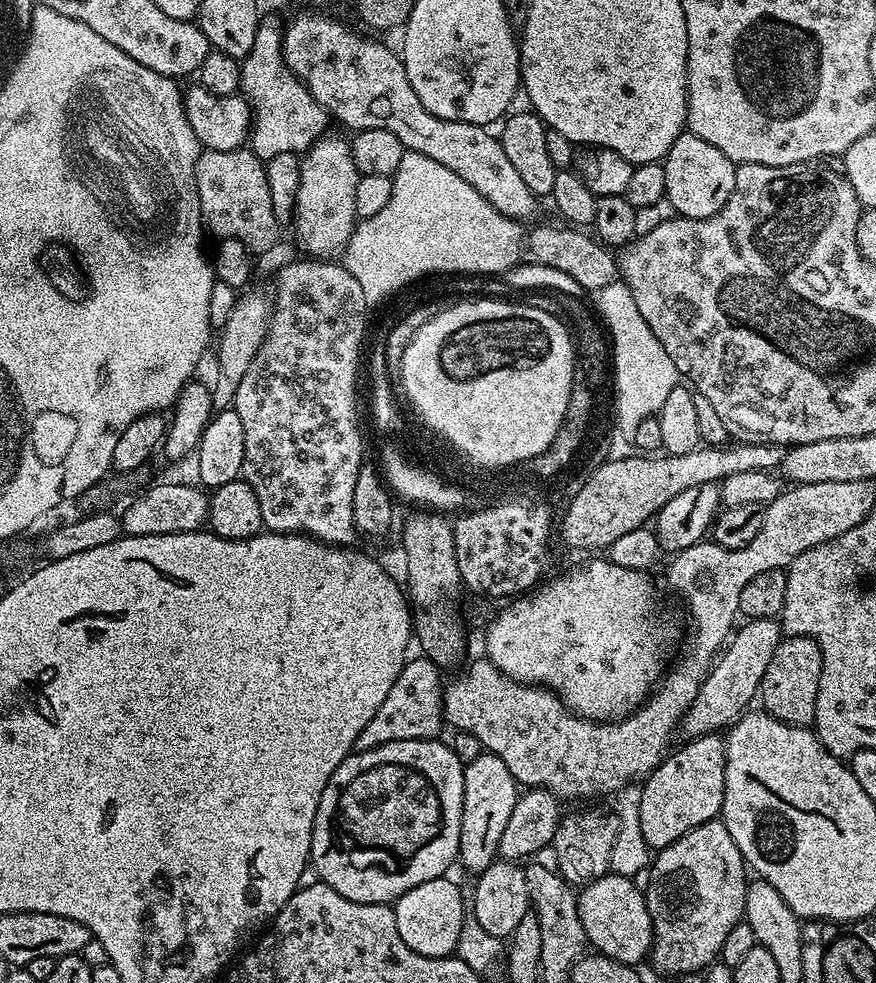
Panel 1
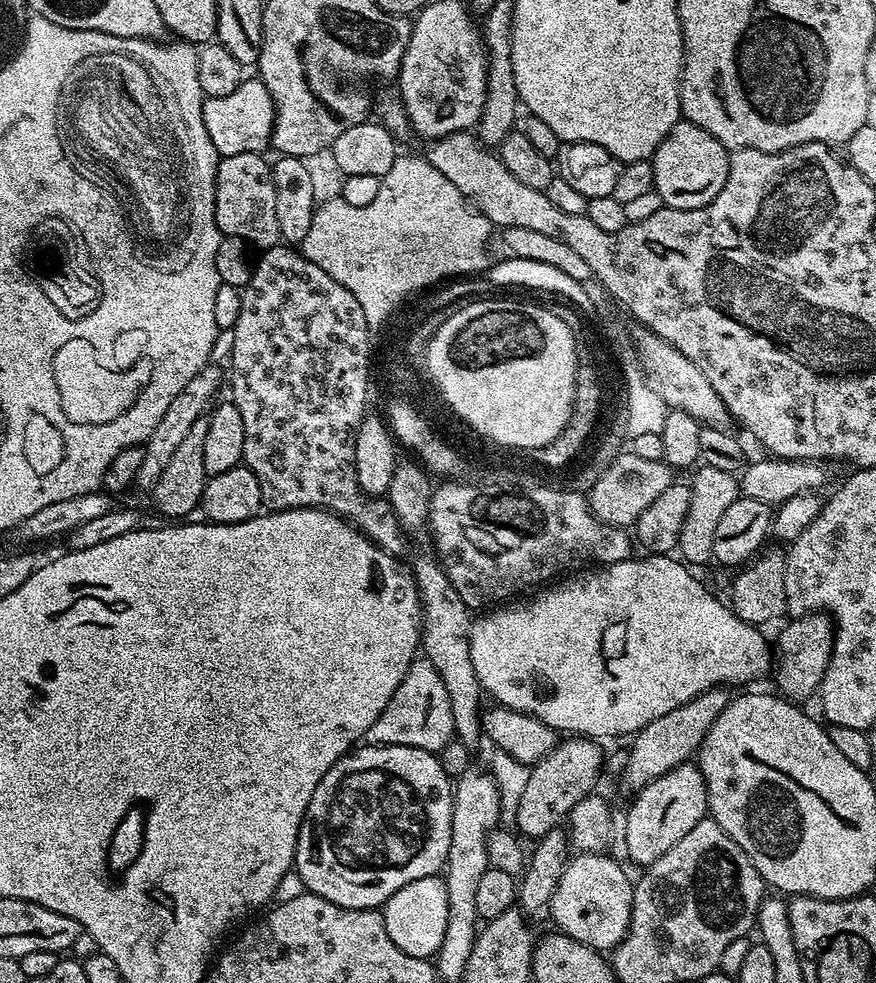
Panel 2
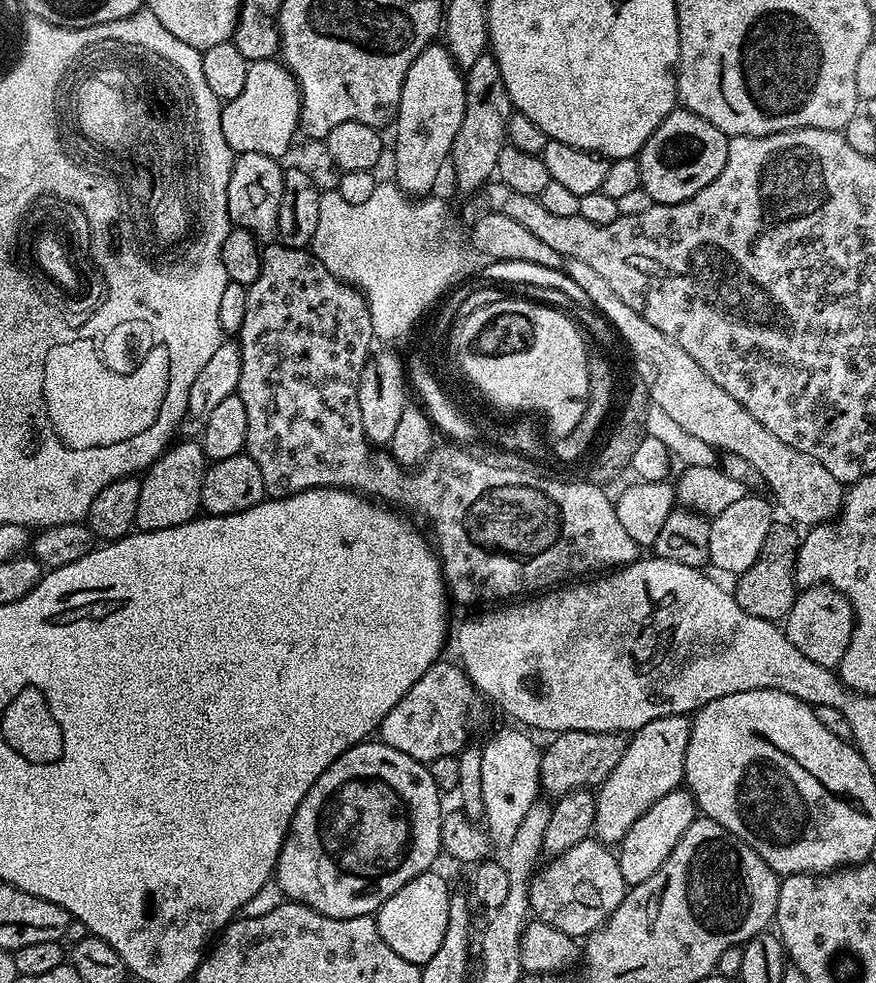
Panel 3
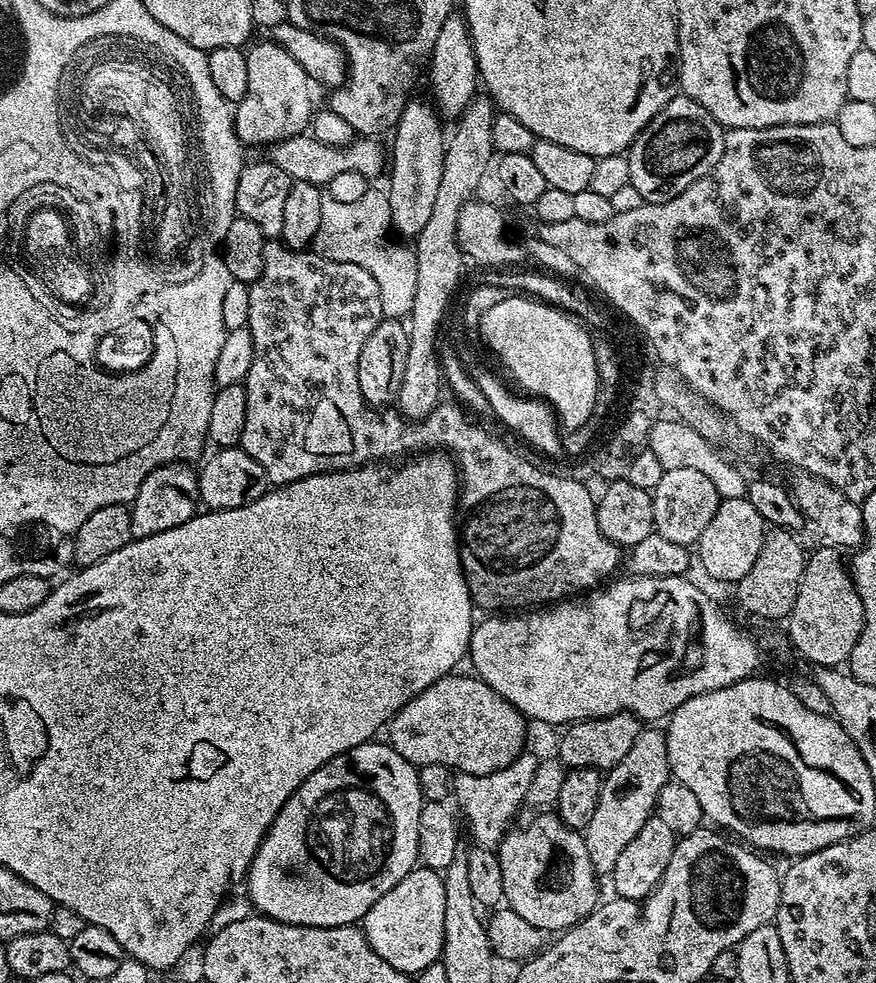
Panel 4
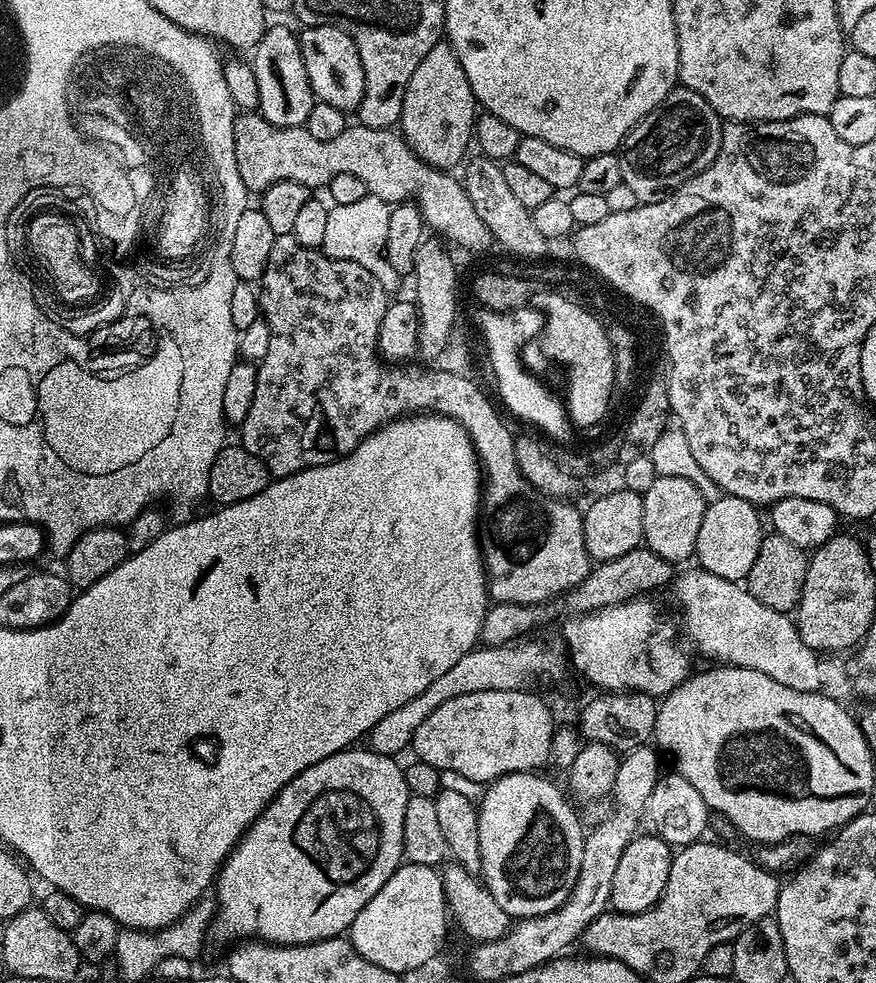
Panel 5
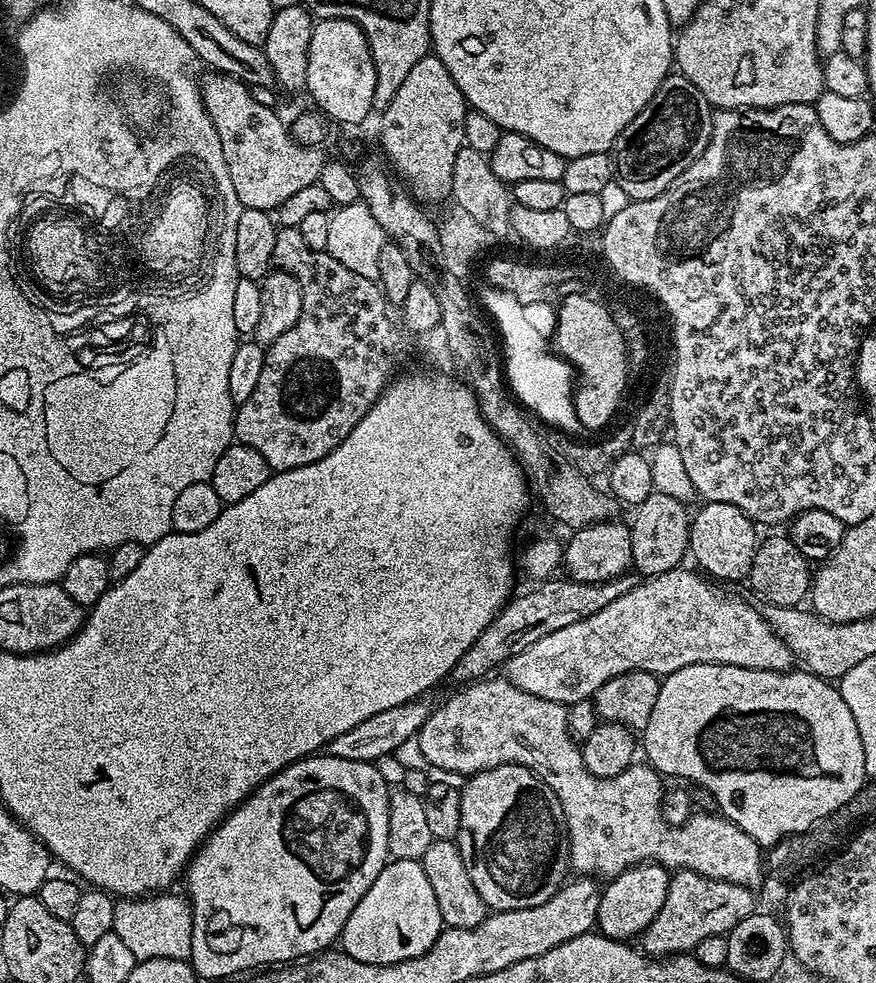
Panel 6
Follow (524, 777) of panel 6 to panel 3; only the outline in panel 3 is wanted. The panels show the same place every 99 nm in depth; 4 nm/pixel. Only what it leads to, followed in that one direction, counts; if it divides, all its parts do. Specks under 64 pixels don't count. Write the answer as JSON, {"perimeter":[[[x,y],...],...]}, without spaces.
{"perimeter":[[[589,838],[547,862],[544,869],[541,867],[538,874],[533,875],[528,886],[531,915],[570,937],[586,938],[614,914],[617,902],[626,891],[617,853],[601,841]]]}

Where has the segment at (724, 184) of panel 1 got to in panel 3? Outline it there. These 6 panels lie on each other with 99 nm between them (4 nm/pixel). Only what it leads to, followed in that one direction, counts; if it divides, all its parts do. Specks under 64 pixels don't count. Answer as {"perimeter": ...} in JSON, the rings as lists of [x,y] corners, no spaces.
{"perimeter":[[[683,106],[673,108],[658,130],[646,138],[638,153],[642,170],[641,188],[650,194],[653,204],[677,204],[694,198],[702,186],[710,186],[710,182],[722,174],[722,166],[726,166],[728,142],[729,137],[718,130],[718,126],[710,126],[706,118]]]}

